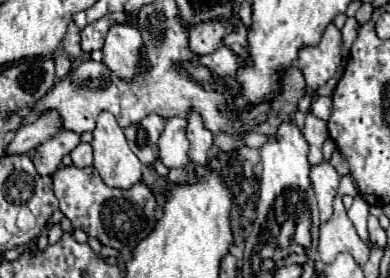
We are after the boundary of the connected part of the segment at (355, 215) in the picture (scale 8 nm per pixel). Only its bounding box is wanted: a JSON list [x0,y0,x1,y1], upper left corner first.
[348,194,370,242]

